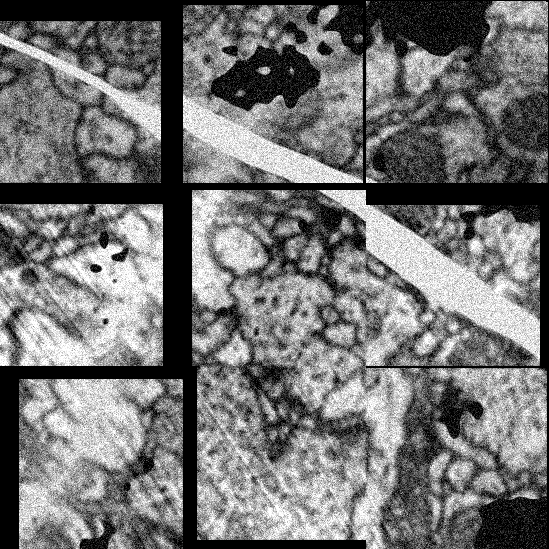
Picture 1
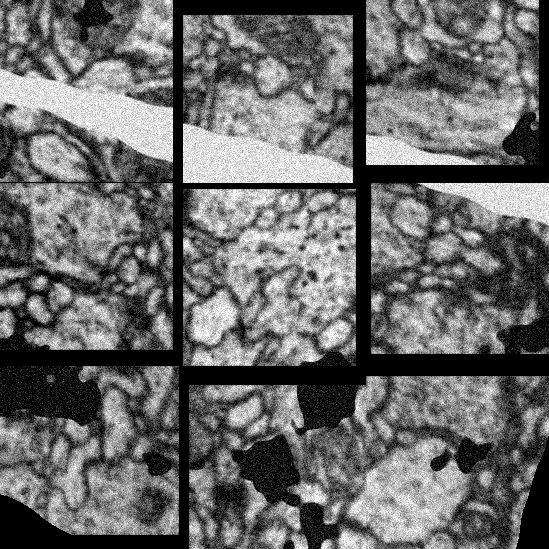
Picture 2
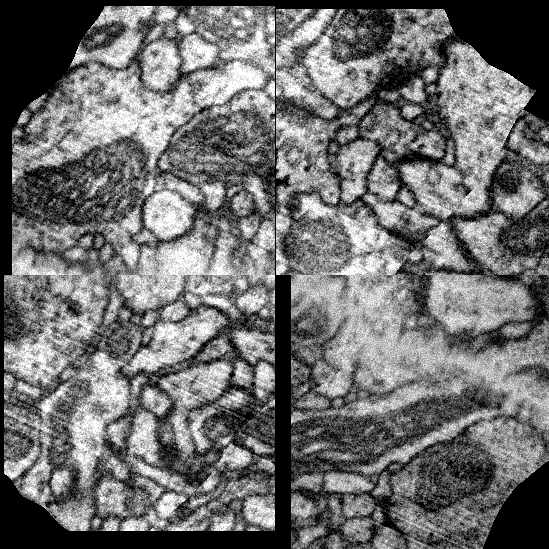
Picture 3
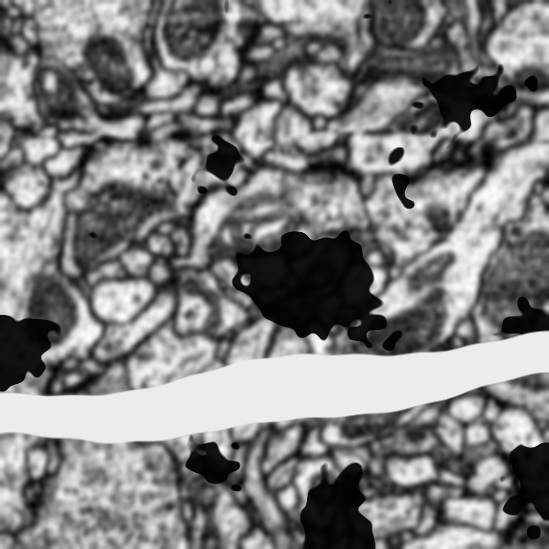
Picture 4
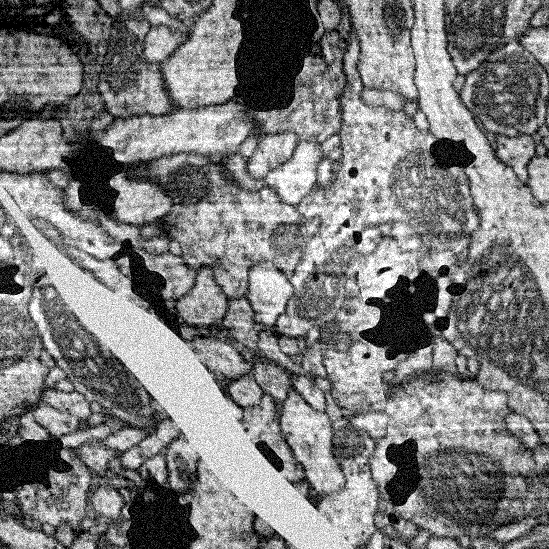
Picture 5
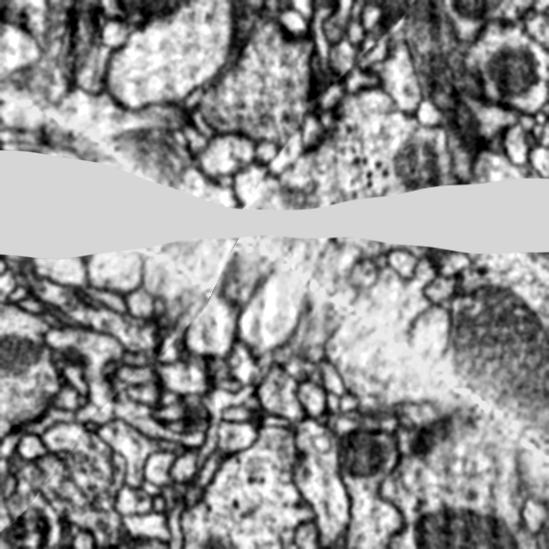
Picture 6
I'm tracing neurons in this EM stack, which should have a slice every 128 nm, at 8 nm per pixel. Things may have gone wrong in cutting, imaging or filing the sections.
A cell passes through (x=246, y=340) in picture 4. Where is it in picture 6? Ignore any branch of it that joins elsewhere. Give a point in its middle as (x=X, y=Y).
(x=317, y=476)

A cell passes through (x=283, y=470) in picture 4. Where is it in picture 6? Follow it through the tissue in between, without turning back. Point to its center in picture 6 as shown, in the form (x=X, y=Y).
(x=307, y=536)

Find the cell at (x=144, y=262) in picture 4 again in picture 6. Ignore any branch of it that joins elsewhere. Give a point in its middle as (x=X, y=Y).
(x=404, y=262)

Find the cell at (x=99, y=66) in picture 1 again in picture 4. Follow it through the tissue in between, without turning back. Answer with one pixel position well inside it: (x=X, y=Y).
(x=477, y=433)

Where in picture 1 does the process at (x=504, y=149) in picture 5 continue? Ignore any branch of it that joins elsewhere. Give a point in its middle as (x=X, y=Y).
(x=459, y=474)

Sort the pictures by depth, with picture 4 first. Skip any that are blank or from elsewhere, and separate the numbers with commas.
4, 3, 5, 6, 2, 1

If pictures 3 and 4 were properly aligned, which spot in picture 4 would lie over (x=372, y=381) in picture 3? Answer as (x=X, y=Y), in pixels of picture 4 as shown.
(x=395, y=261)

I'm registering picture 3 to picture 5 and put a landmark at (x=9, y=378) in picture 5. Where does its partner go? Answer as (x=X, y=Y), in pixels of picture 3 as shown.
(x=419, y=498)

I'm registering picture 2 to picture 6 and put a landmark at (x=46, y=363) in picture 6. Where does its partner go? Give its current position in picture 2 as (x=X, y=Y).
(x=145, y=479)

